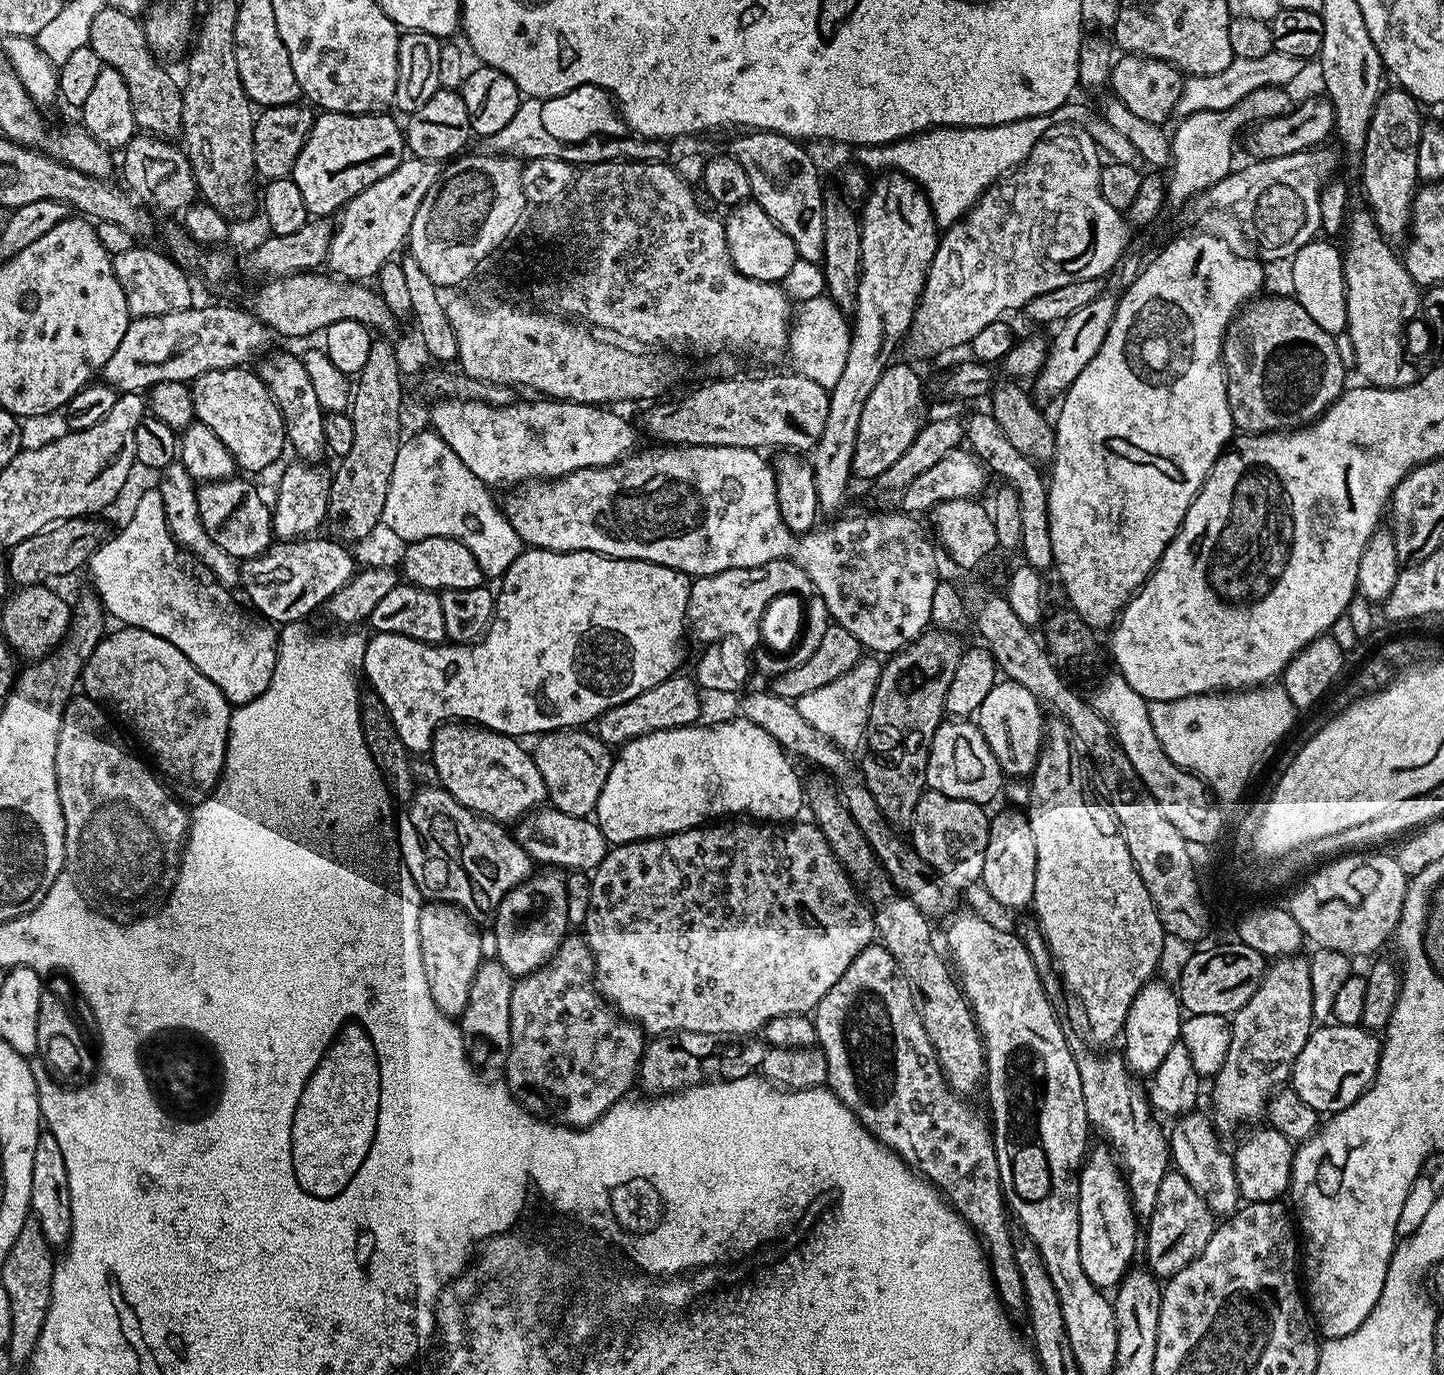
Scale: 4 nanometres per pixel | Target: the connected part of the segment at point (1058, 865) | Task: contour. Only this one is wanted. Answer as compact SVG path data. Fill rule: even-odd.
M1049 719L1040 760L1030 777L1032 789L1028 792L1026 815L1036 851L1036 881L1031 903L1031 907L1036 908L1034 919L1052 952L1052 963L1063 987L1065 984L1084 1007L1087 1039L1096 1045L1108 1044L1123 1033L1130 1002L1134 1002L1135 995L1153 979L1158 969L1165 931L1117 825L1110 822L1107 811L1099 812L1092 805L1083 759L1081 745L1074 739L1066 721Z

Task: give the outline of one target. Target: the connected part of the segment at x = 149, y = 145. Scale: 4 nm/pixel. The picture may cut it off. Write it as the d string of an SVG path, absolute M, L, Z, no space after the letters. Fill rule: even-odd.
M137 134L122 149L122 156L124 156L125 180L123 183L127 191L145 209L157 208L160 212L179 213L197 199L196 179L183 147L157 136Z

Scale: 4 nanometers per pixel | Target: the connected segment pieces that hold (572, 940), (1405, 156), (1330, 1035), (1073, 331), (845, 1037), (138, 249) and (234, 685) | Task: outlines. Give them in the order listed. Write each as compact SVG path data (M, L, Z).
M569 934L558 946L554 955L546 963L529 974L529 976L519 977L513 983L510 994L510 1054L502 1069L503 1079L508 1085L509 1092L522 1104L527 1112L534 1116L539 1116L541 1120L551 1120L553 1124L565 1124L568 1128L584 1128L587 1124L592 1124L606 1110L610 1110L617 1102L625 1099L629 1095L628 1083L633 1083L637 1077L640 1066L640 1059L644 1056L646 1047L646 1036L637 1025L631 1020L625 1020L620 1013L613 1010L608 1001L600 995L594 987L594 969L592 967L592 951L584 943L579 935Z
M1398 86L1393 89L1383 91L1376 102L1360 159L1362 188L1369 204L1367 207L1385 239L1397 242L1407 237L1411 225L1412 203L1419 181L1418 143L1424 118L1420 116L1422 110L1419 101Z
M1328 1022L1313 1027L1306 1046L1302 1046L1302 1054L1298 1054L1292 1067L1291 1087L1319 1114L1346 1110L1376 1077L1382 1047L1381 1041L1376 1039L1372 1032L1354 1024Z
M1105 290L1101 296L1094 298L1094 302L1090 302L1086 306L1082 306L1082 310L1070 314L1070 318L1063 320L1055 329L1056 337L1051 337L1046 362L1034 377L1036 388L1042 395L1059 397L1067 392L1074 382L1074 378L1078 378L1078 374L1082 374L1082 370L1086 370L1090 358L1094 358L1094 354L1098 354L1102 342L1106 342L1110 322L1116 313L1116 302L1117 297L1111 296L1111 291Z
M873 942L854 957L850 962L850 966L846 966L846 974L842 974L842 978L838 978L838 982L834 982L834 986L830 986L830 990L826 990L824 997L816 1004L814 1019L816 1022L816 1044L820 1051L823 1052L826 1058L826 1066L828 1067L827 1087L858 1119L860 1119L862 1127L864 1127L875 1140L885 1144L886 1147L890 1149L891 1152L895 1152L897 1156L901 1156L913 1172L920 1173L920 1175L923 1176L925 1180L932 1183L935 1188L939 1188L941 1193L946 1194L948 1203L951 1204L952 1207L959 1212L960 1217L975 1230L976 1235L980 1238L980 1243L984 1246L984 1251L988 1257L988 1266L992 1274L992 1282L996 1286L996 1295L1000 1303L1008 1310L1013 1310L1012 1308L1023 1309L1025 1307L1025 1298L1022 1276L1019 1274L1018 1264L1015 1262L1014 1246L1011 1244L1010 1216L1006 1211L1004 1192L1000 1188L1000 1171L998 1170L996 1145L989 1121L985 1119L985 1117L983 1120L983 1118L968 1105L969 1101L957 1096L956 1093L948 1087L948 1083L944 1081L944 1075L933 1053L930 1038L922 1026L920 1015L916 1013L914 998L912 997L912 988L908 985L907 980L898 974L896 960L884 949L883 944Z
M134 246L126 250L126 254L112 257L114 274L122 286L122 294L126 294L129 317L164 315L193 307L192 284L187 276L189 273L171 255L163 251L155 252L148 247L152 246Z
M152 486L148 488L136 500L136 505L132 508L132 513L128 516L128 521L124 524L124 529L117 536L109 535L103 544L97 549L87 562L86 572L92 575L92 584L95 595L99 596L100 603L103 604L105 613L109 617L112 616L124 626L135 626L146 630L150 634L158 634L158 638L166 638L166 642L170 642L178 650L182 650L182 654L186 654L188 661L198 669L203 676L210 678L210 682L214 682L214 686L218 686L218 690L222 690L222 694L228 700L229 705L239 706L250 702L254 698L258 698L266 690L266 686L270 686L270 678L274 674L274 666L276 665L276 641L278 632L275 627L269 626L267 623L261 622L259 619L251 620L242 609L236 605L236 600L231 596L229 589L225 585L216 581L216 575L203 564L202 561L196 559L187 548L181 548L176 543L176 539L170 534L168 523L166 522L166 512L162 506L162 494L159 487Z

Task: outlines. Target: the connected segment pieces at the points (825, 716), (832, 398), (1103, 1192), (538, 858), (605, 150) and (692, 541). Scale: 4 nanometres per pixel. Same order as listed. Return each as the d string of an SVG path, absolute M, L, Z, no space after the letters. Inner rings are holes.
M876 658L861 659L842 678L834 678L834 682L826 682L826 686L818 686L811 694L802 694L795 700L799 714L819 733L824 734L843 750L851 750L856 743L865 739L868 730L868 711L874 698L876 683L880 677L882 664ZM872 659L872 660L868 660Z
M884 174L880 181L873 183L866 193L864 216L859 217L860 241L862 242L862 260L860 262L860 281L856 295L855 318L851 321L852 341L849 358L843 367L842 376L828 393L828 413L826 426L822 430L820 440L810 452L814 482L817 486L817 506L825 516L835 517L844 499L848 496L848 478L852 476L852 454L856 445L858 418L862 416L862 406L866 406L866 398L870 398L870 390L878 386L882 374L889 364L893 363L896 343L903 341L912 327L912 317L916 315L916 305L924 295L924 283L928 277L928 267L940 244L938 225L930 202L920 187L899 174Z
M1093 1147L1080 1169L1078 1190L1078 1254L1086 1278L1101 1290L1112 1290L1128 1275L1136 1252L1136 1223L1132 1197L1113 1153L1107 1147Z
M544 806L527 813L515 825L514 835L518 846L522 846L522 850L526 850L528 857L537 865L585 874L591 873L600 865L610 847L608 839L602 834L595 819L562 814L557 808L551 806Z
M527 97L521 101L514 117L497 133L483 139L483 151L489 155L511 156L519 160L538 158L562 158L574 166L587 166L601 164L603 161L628 160L628 161L665 161L667 145L663 141L647 138L625 136L621 138L604 139L601 136L591 137L583 144L562 143L549 134L542 123L542 106L544 101L536 97Z
M664 446L661 452L644 452L641 456L629 454L608 468L583 468L560 476L556 480L529 480L517 484L502 501L505 518L514 526L525 545L544 548L547 552L597 552L611 556L614 560L645 560L651 564L661 564L676 572L684 572L689 578L713 576L731 568L762 566L771 560L782 560L788 556L788 536L791 534L779 513L778 498L775 494L776 473L771 463L763 460L761 453L754 448L734 446Z

